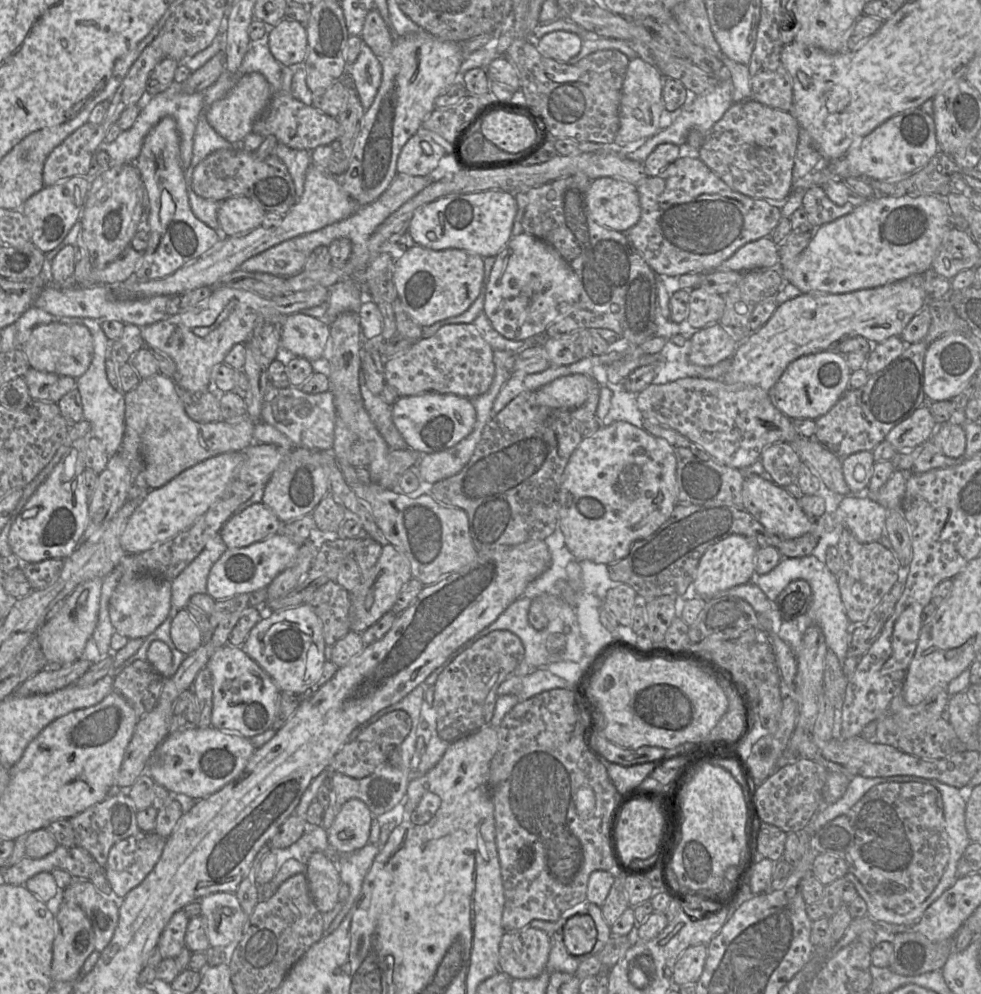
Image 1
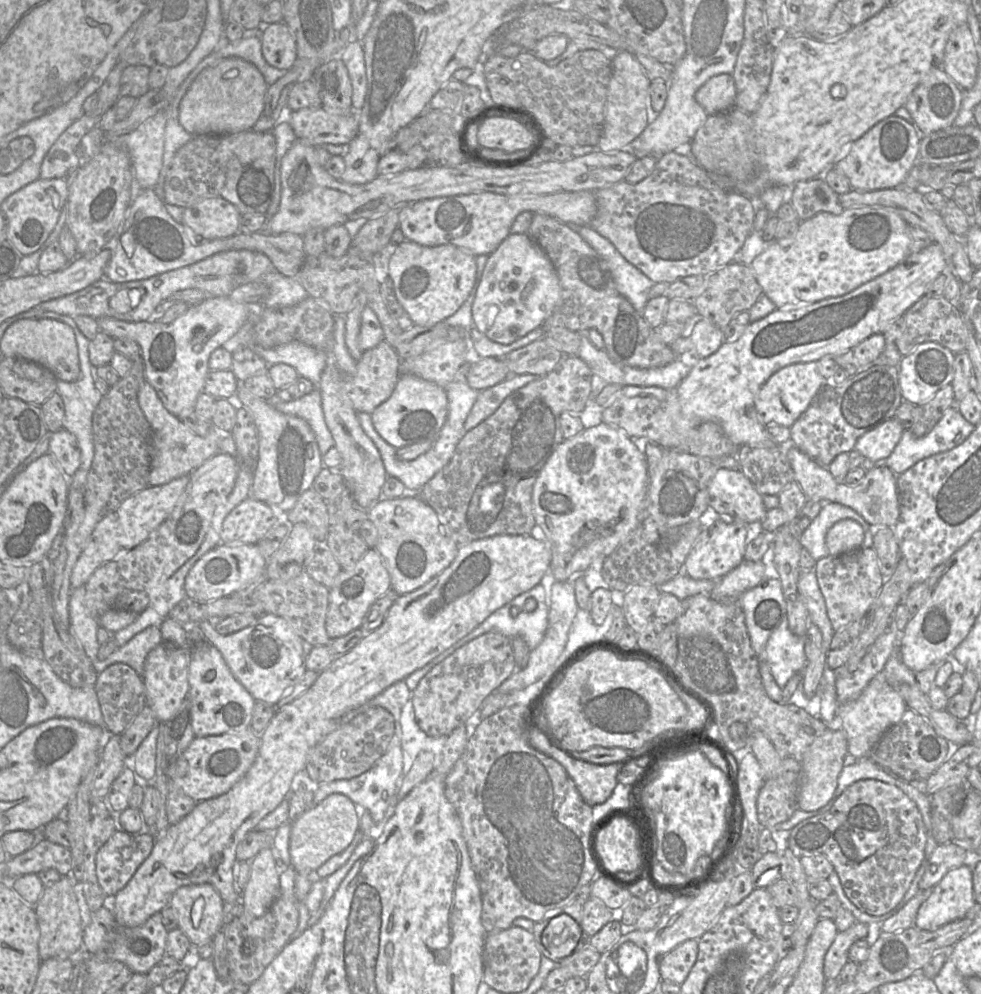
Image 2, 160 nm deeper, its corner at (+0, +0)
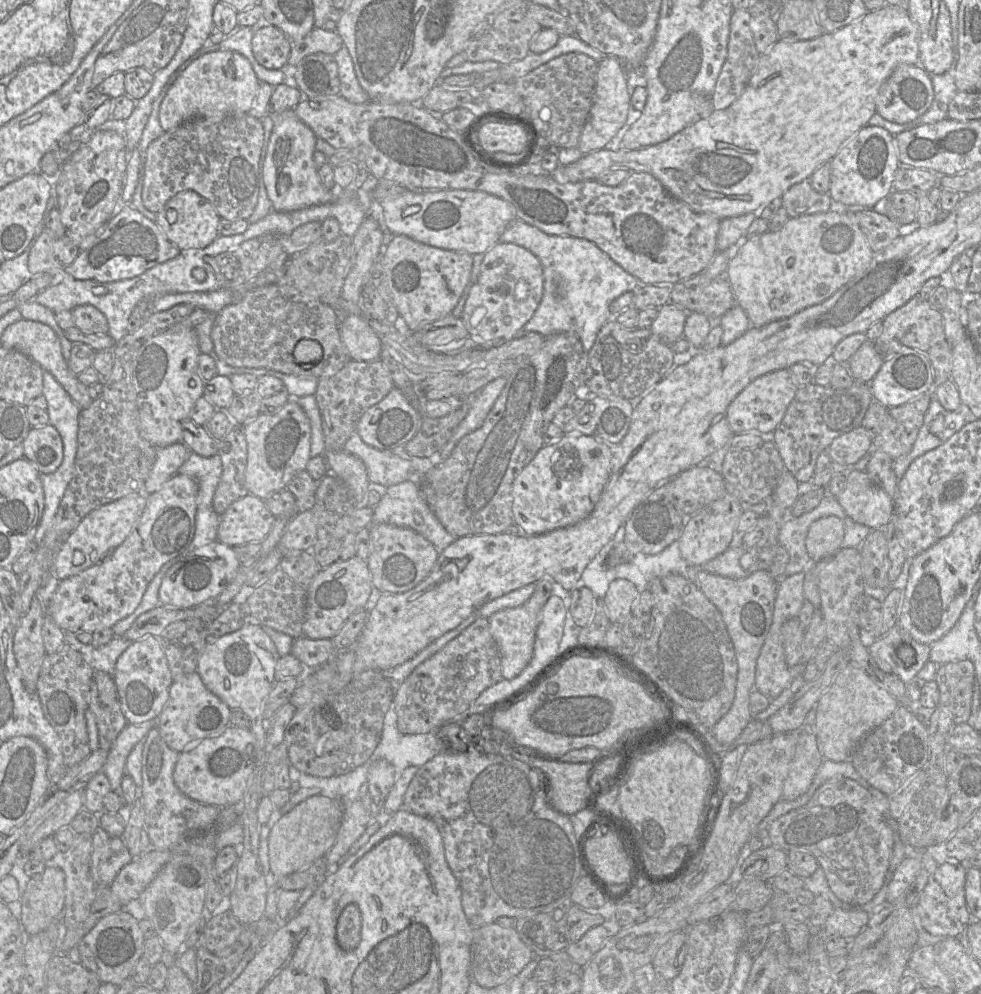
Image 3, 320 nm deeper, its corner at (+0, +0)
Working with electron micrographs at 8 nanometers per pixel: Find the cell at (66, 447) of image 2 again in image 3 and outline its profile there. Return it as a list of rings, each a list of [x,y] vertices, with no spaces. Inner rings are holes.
[[[50,424],[32,427],[22,445],[24,458],[30,461],[40,474],[53,473],[62,463],[62,438]]]

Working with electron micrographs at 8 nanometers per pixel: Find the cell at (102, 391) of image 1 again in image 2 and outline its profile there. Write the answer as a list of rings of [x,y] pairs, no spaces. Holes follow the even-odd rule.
[[[74,328],[73,331],[78,348],[80,374],[78,379],[73,382],[66,382],[58,379],[56,393],[61,396],[65,406],[63,428],[75,435],[81,451],[80,467],[74,475],[69,477],[70,488],[83,488],[94,457],[92,416],[103,395],[94,385],[93,371],[96,367],[92,366],[89,359],[90,340],[87,339],[78,328]]]

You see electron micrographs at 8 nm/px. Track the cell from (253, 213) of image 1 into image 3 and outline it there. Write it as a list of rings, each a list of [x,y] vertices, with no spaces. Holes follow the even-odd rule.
[[[182,191],[167,201],[163,209],[156,212],[155,223],[163,230],[171,243],[181,251],[199,249],[210,245],[218,236],[221,220],[213,205],[194,191]]]

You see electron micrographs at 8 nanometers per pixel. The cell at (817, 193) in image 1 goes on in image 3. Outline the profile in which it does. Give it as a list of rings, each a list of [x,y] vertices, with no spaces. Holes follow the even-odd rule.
[[[809,180],[793,185],[781,198],[789,218],[828,212],[832,202],[829,194],[814,190]]]

